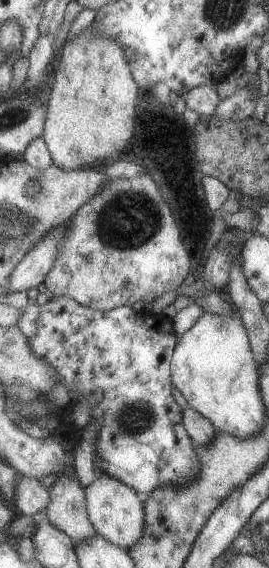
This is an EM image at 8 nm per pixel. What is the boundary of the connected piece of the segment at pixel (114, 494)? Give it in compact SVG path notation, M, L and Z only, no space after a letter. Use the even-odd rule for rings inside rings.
M98 473L95 479L84 489L87 517L95 528L96 534L120 548L131 547L143 535L143 502L142 496L121 481Z

